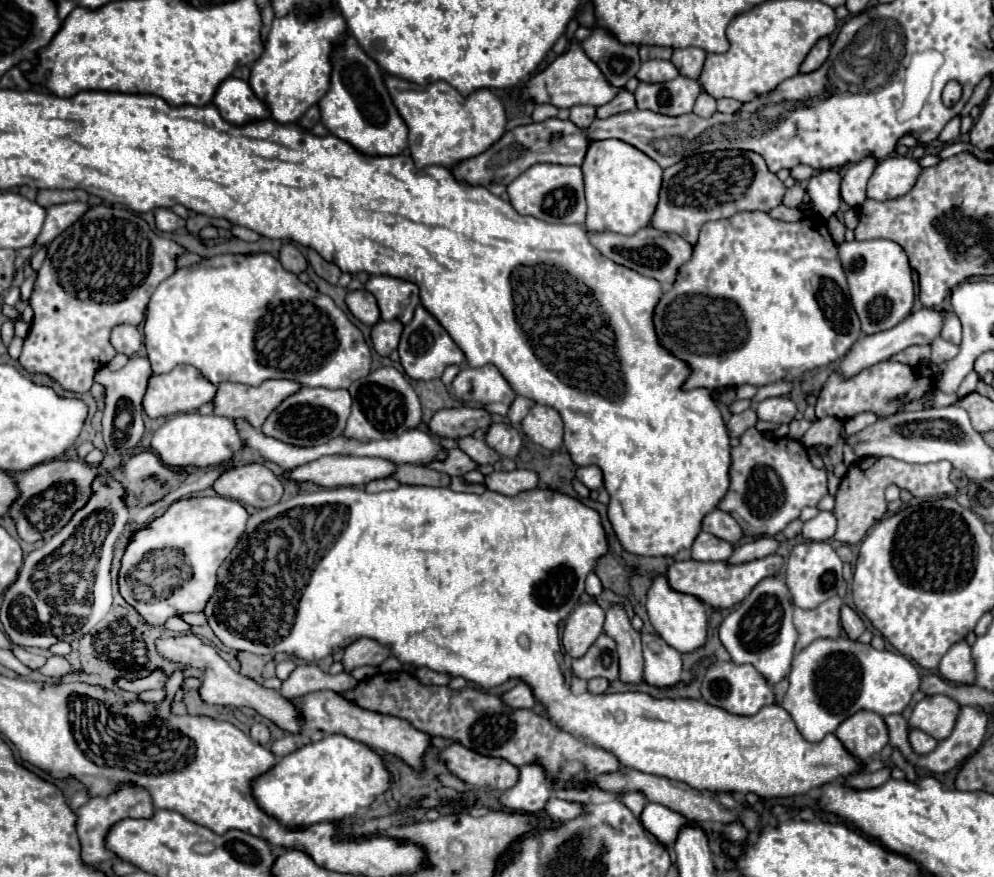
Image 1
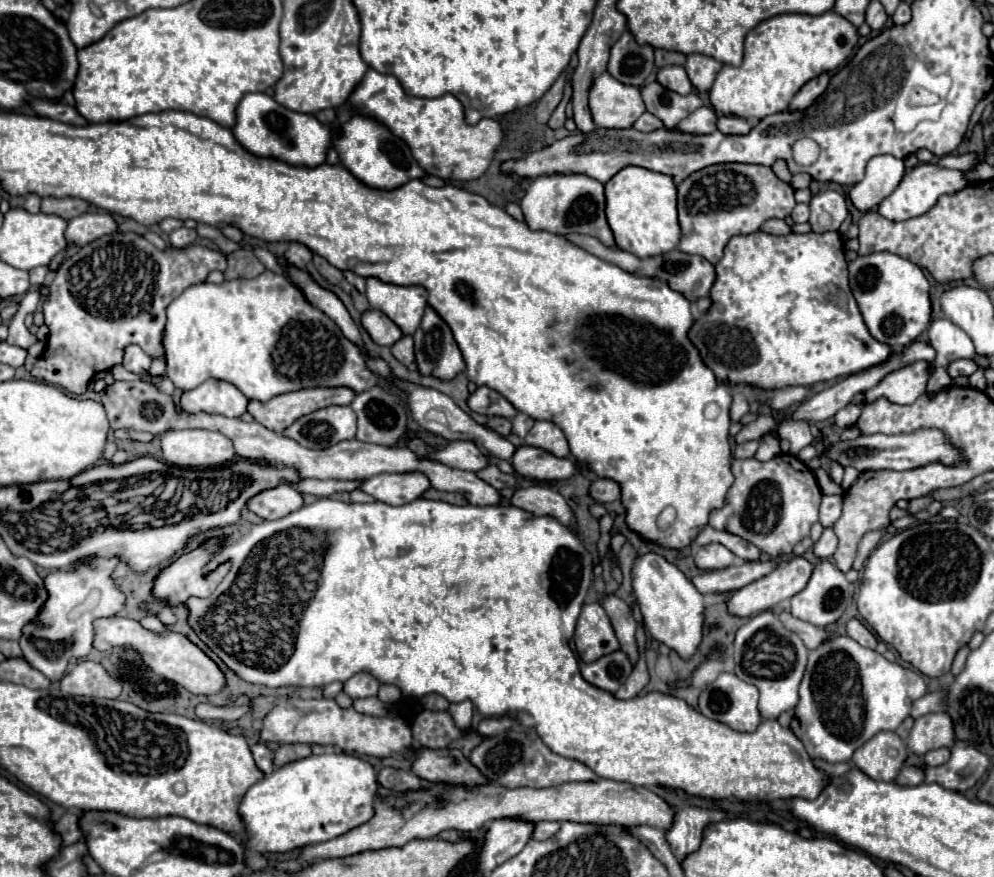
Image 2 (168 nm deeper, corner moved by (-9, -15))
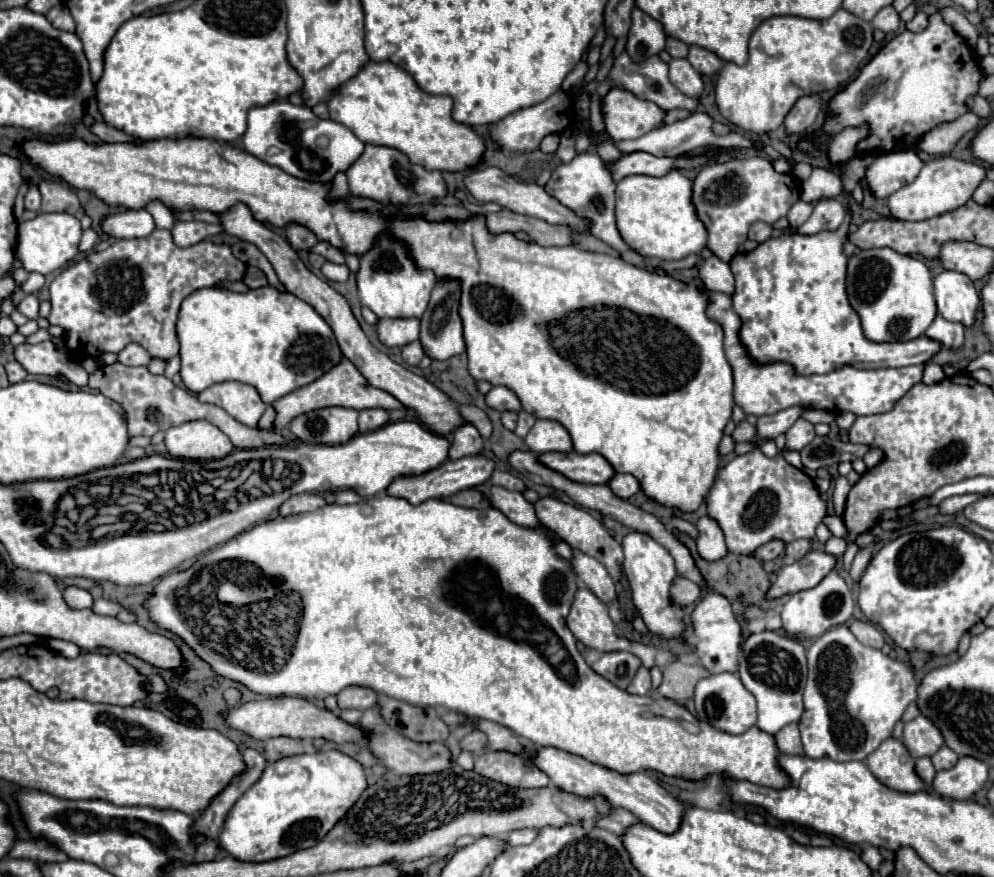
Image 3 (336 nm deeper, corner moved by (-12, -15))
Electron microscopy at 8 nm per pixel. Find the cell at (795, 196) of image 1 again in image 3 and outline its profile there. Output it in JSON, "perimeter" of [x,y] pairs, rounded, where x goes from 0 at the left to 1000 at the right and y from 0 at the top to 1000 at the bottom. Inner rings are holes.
{"perimeter":[[[803,229],[797,234],[797,238],[793,243],[793,252],[797,259],[805,259],[813,250],[815,243],[817,243],[817,234],[811,229]]]}

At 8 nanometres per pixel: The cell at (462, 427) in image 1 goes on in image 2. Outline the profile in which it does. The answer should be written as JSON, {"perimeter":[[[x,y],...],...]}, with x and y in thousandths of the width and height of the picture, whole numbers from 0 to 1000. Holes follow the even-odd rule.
{"perimeter":[[[494,475],[490,480],[490,487],[496,489],[496,491],[500,491],[504,498],[510,498],[514,494],[514,480],[508,478],[508,475]]]}

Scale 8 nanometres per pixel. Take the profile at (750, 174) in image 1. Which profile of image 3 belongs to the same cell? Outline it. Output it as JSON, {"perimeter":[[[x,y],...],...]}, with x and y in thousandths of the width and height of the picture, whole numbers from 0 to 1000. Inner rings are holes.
{"perimeter":[[[767,179],[734,181],[732,186],[718,186],[708,190],[696,216],[696,231],[702,250],[712,263],[710,282],[728,300],[732,300],[742,282],[753,273],[753,261],[761,252],[779,254],[791,247],[797,231],[805,227],[805,209],[797,200],[785,200],[777,193],[777,186]]]}

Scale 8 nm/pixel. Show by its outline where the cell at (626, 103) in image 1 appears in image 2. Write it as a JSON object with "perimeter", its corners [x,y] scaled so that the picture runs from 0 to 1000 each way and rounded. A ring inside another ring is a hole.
{"perimeter":[[[651,129],[645,131],[645,136],[641,136],[641,140],[637,143],[641,149],[647,149],[647,152],[653,152],[653,149],[661,149],[667,145],[667,138],[661,136],[657,129]]]}

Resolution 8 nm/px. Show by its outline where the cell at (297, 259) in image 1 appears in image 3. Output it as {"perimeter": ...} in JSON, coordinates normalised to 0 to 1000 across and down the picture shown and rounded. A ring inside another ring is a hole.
{"perimeter":[[[290,257],[288,259],[288,270],[290,270],[290,277],[298,286],[308,286],[308,288],[320,277],[318,268],[314,263],[310,263],[308,259],[304,259],[304,257]]]}

